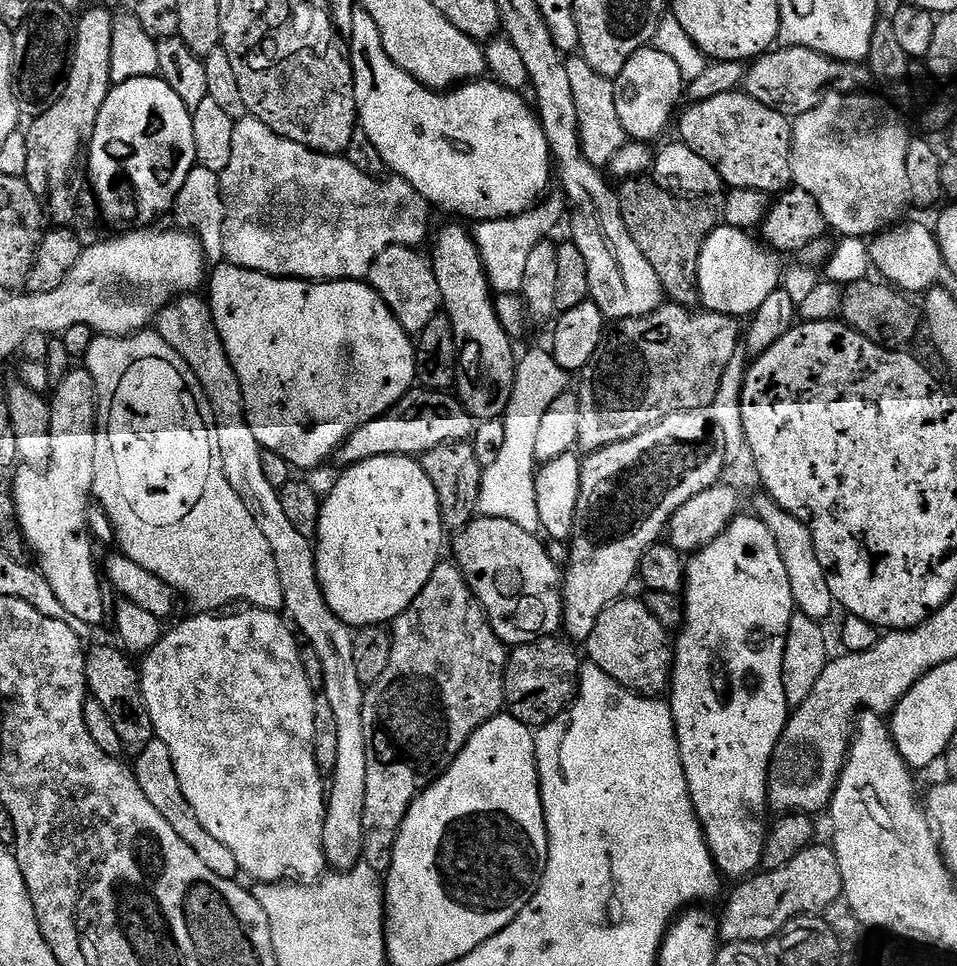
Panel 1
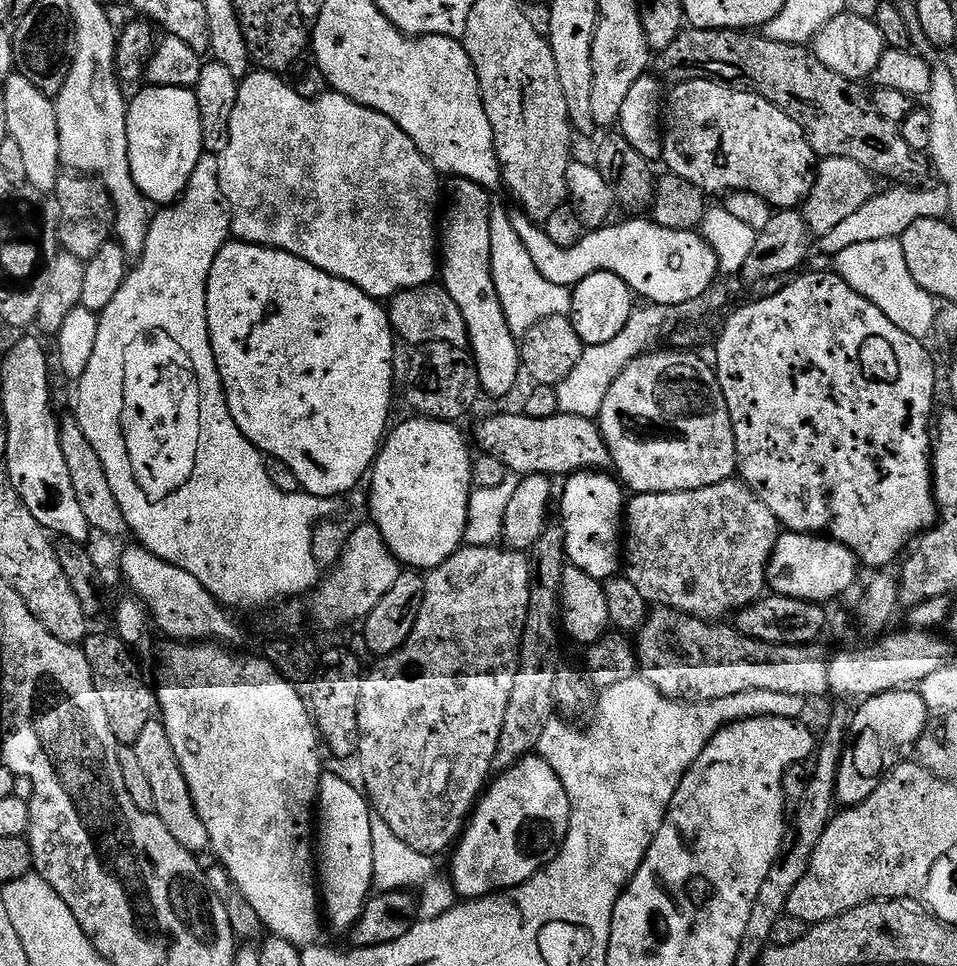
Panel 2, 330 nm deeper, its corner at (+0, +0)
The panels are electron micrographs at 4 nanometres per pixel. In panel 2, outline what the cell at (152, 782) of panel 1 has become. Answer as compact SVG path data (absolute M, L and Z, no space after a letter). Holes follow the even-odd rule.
M159 719L146 722L138 742L134 745L138 754L138 763L146 778L150 778L150 787L154 793L154 812L157 818L170 830L170 834L190 853L206 852L210 848L210 834L206 834L206 825L198 818L198 810L194 806L194 798L190 794L190 786L186 786L186 774L182 774L182 766L178 766L178 758L174 754L174 746L170 746L170 737L166 735L166 726Z

